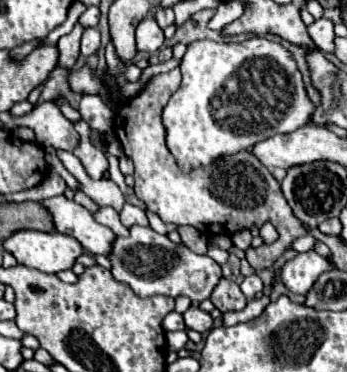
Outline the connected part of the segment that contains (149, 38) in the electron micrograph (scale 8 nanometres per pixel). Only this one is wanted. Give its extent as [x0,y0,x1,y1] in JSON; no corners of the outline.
[136,17,164,53]

